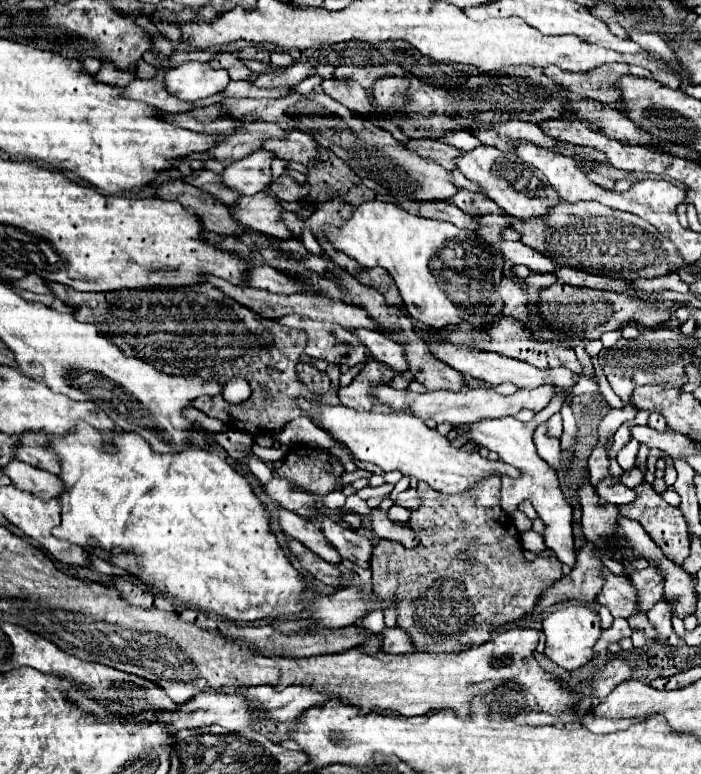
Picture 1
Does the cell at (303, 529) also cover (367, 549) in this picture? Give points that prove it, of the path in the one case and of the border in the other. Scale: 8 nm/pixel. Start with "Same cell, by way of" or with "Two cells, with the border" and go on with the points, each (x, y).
Two cells, with the border (314, 521), (317, 527), (324, 533), (326, 540), (329, 540), (329, 543), (337, 549), (342, 560)

